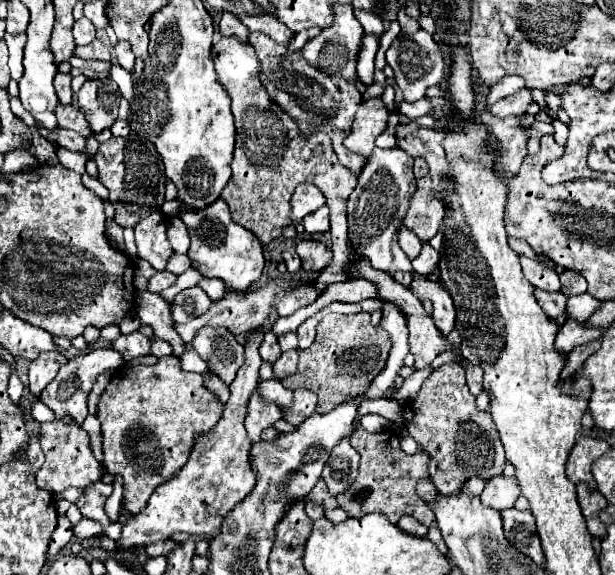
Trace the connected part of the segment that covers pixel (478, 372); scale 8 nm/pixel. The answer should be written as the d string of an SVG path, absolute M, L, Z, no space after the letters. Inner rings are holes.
M462 358L462 364L465 367L466 370L466 380L469 387L469 390L472 395L478 396L482 391L482 376L483 376L483 370L478 365L473 365L470 362L464 360Z

